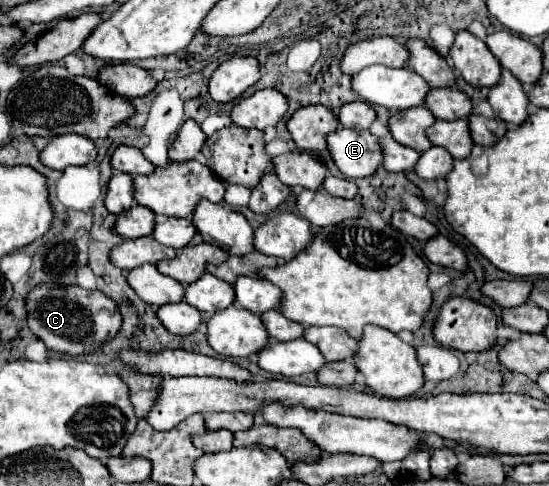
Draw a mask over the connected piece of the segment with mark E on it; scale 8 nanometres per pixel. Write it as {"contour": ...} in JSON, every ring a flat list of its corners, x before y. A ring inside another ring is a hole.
{"contour":[[337,128,327,134,327,150,347,178,371,176,381,166,381,148,369,130]]}

